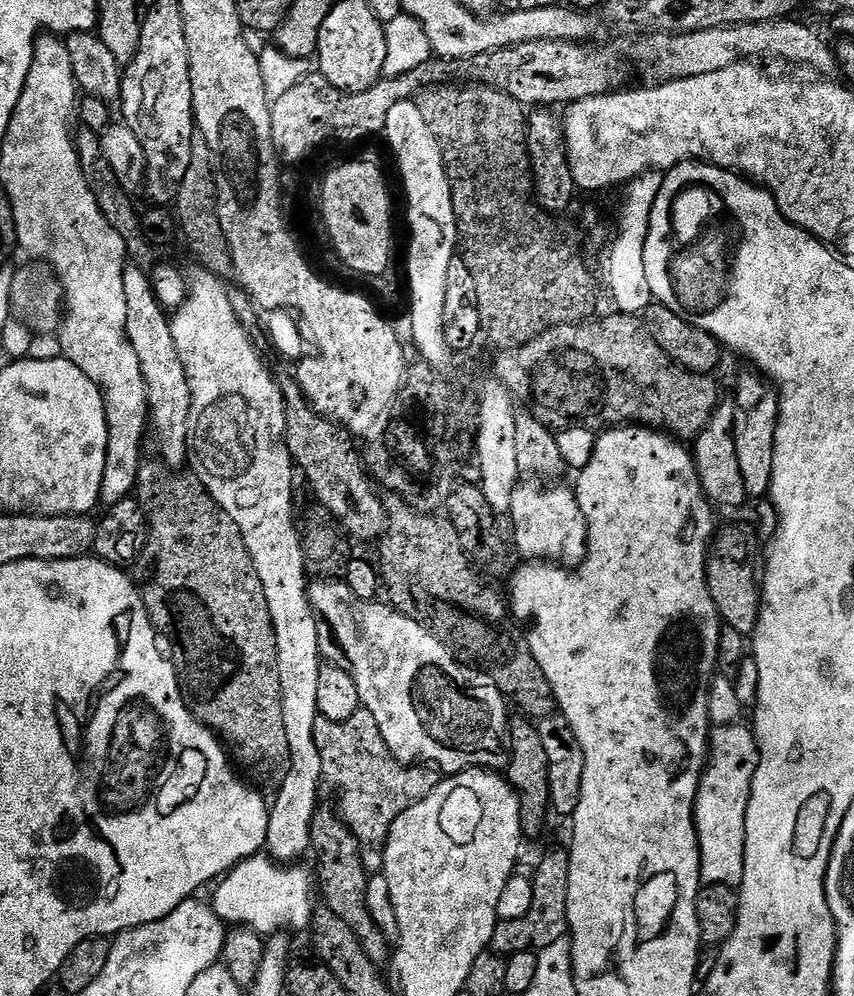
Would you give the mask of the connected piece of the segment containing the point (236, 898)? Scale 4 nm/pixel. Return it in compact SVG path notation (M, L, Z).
M267 854L250 856L215 885L216 893L210 897L212 908L225 925L252 928L265 938L288 930L284 928L307 929L314 915L314 876L300 867L304 866L285 866Z

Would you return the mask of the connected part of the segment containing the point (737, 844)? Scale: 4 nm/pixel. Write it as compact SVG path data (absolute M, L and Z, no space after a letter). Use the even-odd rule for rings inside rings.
M747 723L725 724L711 733L710 755L700 774L696 795L700 878L704 884L739 886L742 882L746 854L746 806L750 806L750 790L759 761L756 733Z

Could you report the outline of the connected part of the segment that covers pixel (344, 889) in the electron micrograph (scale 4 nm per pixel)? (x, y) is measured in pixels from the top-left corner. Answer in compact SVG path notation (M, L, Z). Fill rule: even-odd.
M321 807L312 819L312 847L311 851L316 852L316 864L320 867L320 876L318 872L318 888L324 891L323 903L362 942L362 950L366 950L366 958L370 962L384 966L391 961L394 951L393 945L378 930L378 922L370 916L370 906L366 906L366 890L370 879L369 873L364 870L364 859L358 838L348 829L348 825L340 818L339 811Z

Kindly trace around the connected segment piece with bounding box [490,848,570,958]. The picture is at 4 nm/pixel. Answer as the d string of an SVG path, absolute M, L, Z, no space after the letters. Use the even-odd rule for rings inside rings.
M556 848L553 852L546 853L541 858L536 873L531 873L530 879L534 886L534 906L530 906L530 914L497 923L494 930L490 948L499 956L507 958L523 952L539 954L546 946L554 946L554 942L565 939L569 935L570 862L568 852L565 849Z

